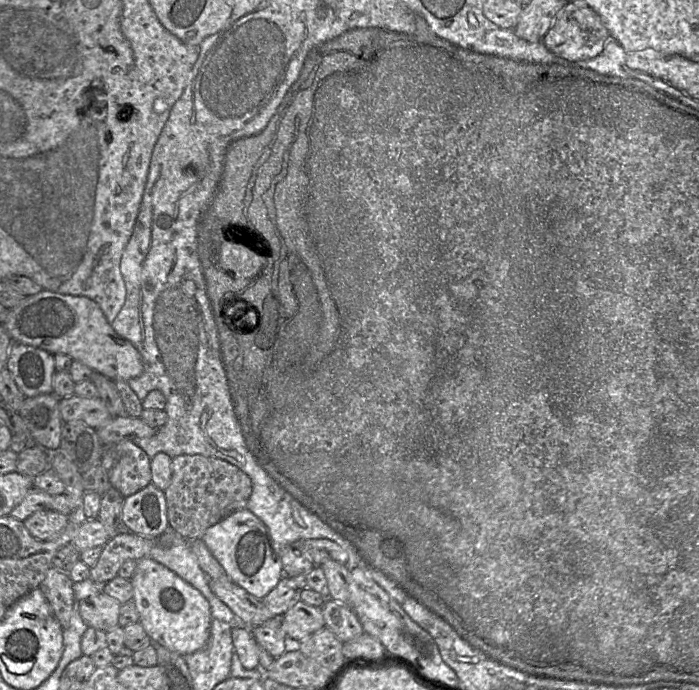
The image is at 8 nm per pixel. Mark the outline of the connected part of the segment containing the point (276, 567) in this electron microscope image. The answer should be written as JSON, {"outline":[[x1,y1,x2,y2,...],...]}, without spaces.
{"outline":[[247,508,234,512,207,529,202,540,223,567,227,576,257,599,262,600,284,576,281,558,274,549,269,530,264,522]]}

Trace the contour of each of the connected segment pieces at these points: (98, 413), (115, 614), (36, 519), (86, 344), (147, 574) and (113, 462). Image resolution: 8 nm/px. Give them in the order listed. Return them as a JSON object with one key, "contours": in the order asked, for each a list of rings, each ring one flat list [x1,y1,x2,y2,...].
{"contours":[[[76,394,59,398,60,417,63,422,81,421,97,429,111,419,105,403,99,398,86,398]],[[104,592,92,595,79,603,79,612,88,627,110,631,119,625,121,604]],[[41,510,23,521,30,534,38,540,53,540,69,523,69,516,53,510]],[[43,289,35,295,25,296,9,309,2,325,13,342,40,348,52,355,68,355,111,380,129,381,144,370,138,349,113,329,100,306,86,296]],[[148,556,138,560,131,583,132,601,139,613,139,623,152,642,183,656,206,646,212,617,209,602,199,590]],[[131,440,104,445,101,464,117,491,125,498,152,483,151,458]]]}

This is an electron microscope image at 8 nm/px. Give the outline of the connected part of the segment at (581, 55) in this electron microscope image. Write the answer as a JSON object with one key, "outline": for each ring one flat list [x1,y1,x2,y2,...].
{"outline":[[566,2,557,13,542,42,554,55,570,62,590,59,601,53,610,34,599,15,583,2]]}

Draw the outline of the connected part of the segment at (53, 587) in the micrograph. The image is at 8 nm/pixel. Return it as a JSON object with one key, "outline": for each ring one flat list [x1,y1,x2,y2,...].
{"outline":[[52,567,39,586,63,630,69,627,75,604,73,583,69,573]]}

